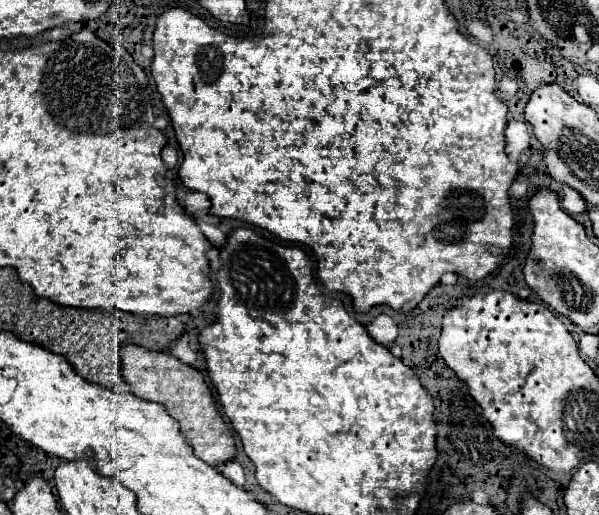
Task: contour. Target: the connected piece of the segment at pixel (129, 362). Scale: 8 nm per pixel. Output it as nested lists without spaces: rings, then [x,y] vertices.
[[[130,343],[122,345],[122,371],[126,383],[130,385],[136,397],[164,405],[168,415],[178,421],[180,431],[186,435],[188,443],[194,447],[196,455],[202,461],[216,467],[236,457],[234,437],[226,421],[216,411],[216,401],[200,371],[184,365],[180,359],[172,357],[170,353],[158,353]]]

